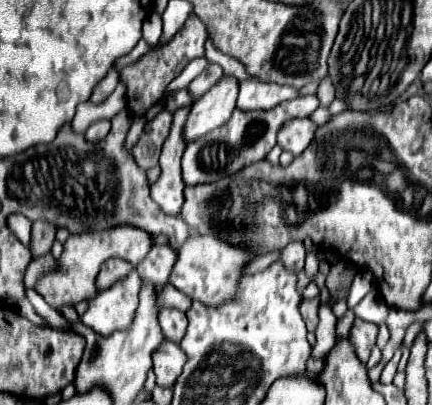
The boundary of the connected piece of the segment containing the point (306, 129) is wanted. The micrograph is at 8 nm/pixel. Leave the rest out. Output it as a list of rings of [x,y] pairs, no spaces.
[[[290,119],[290,123],[284,123],[278,131],[278,145],[292,155],[300,155],[312,141],[316,127],[310,119]]]

